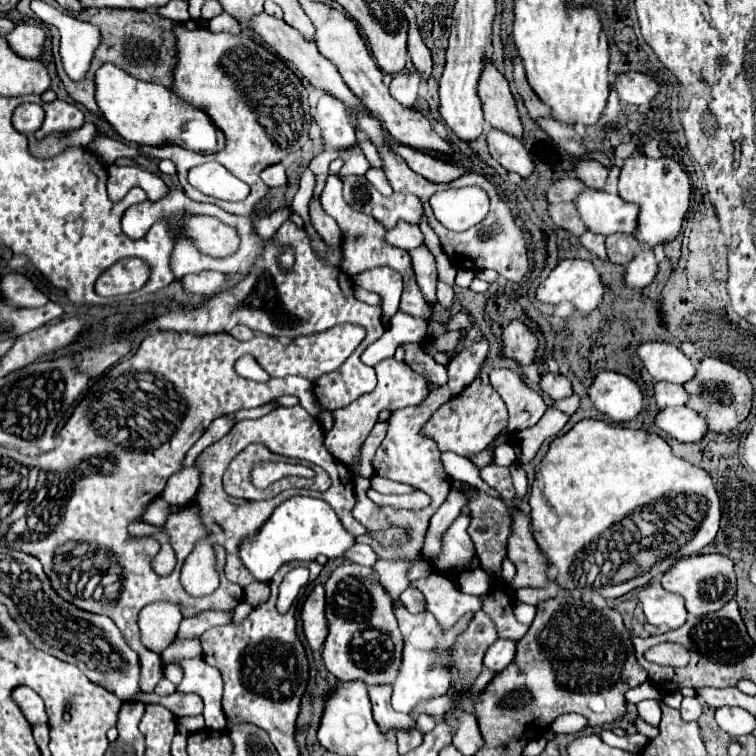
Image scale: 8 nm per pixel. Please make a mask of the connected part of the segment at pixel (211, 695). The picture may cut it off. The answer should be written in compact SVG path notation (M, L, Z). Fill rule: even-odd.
M203 658L174 659L171 663L180 666L184 671L182 683L176 687L176 693L196 693L204 701L204 709L210 709L214 715L214 729L226 727L224 711L220 711L222 699L222 677L216 667L210 667Z

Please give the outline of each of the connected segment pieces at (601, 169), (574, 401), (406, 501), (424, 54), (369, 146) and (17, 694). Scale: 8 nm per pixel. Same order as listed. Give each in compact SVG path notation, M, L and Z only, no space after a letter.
M582 159L582 161L576 163L574 175L580 177L588 187L602 191L604 183L608 179L608 169L604 165L600 165L598 161L594 161L594 159Z
M572 395L570 399L568 399L568 397L566 397L566 399L560 399L560 401L554 403L556 409L560 409L560 411L564 411L564 413L568 413L568 415L572 415L572 413L578 409L578 405L580 405L578 395Z
M374 489L368 491L368 497L376 503L376 505L388 505L394 509L406 509L406 511L420 511L430 504L430 497L424 491L416 491L410 495L382 495Z
M408 19L408 23L410 23L410 29L408 29L408 55L414 63L414 67L428 77L430 71L432 71L430 49L424 43L424 37L422 37L422 31L420 31L418 23L414 19Z
M363 139L359 143L359 147L363 151L365 157L372 167L381 168L382 160L375 145L368 139Z
M18 687L14 691L14 701L20 705L22 713L26 713L26 719L34 723L48 723L48 715L44 711L44 701L42 697L30 689L30 687Z

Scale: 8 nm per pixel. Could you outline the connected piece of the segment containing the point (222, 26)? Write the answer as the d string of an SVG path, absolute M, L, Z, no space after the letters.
M226 11L220 13L220 15L216 15L216 17L212 17L206 27L210 31L226 31L226 33L240 33L242 31L240 25L238 25L238 21L230 13L226 13Z

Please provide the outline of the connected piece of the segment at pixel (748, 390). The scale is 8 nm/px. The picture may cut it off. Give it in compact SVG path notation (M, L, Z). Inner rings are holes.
M714 357L702 359L696 377L692 381L688 381L688 385L684 385L684 389L692 397L692 401L688 401L688 407L692 407L700 415L708 417L710 431L716 431L716 433L736 429L748 417L750 407L752 407L752 383L746 377L746 373L742 373L734 365L714 359Z

